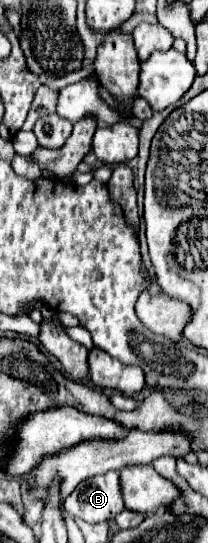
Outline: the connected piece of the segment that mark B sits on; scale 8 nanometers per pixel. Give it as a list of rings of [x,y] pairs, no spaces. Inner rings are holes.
[[[106,472],[82,480],[72,494],[64,498],[64,510],[88,524],[112,520],[124,510],[118,472]]]

